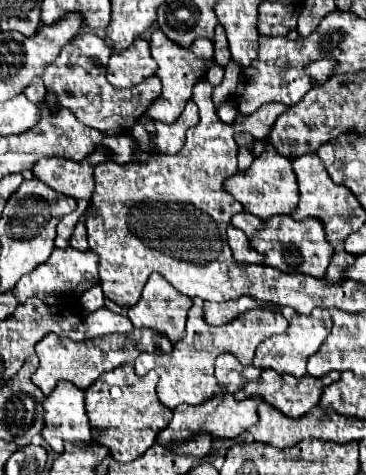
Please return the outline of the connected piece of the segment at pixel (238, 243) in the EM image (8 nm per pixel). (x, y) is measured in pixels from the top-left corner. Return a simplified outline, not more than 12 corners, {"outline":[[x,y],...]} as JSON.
{"outline":[[228,226],[228,242],[238,262],[260,264],[262,254],[250,250],[246,236]]}

